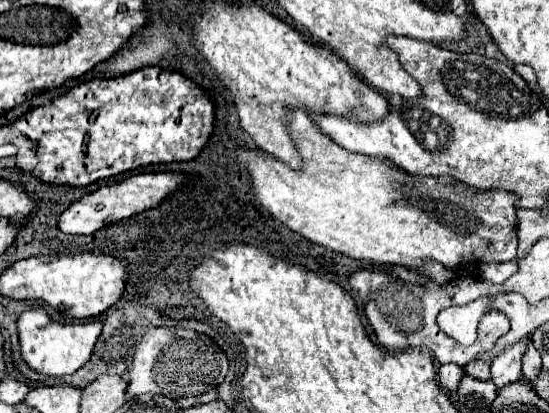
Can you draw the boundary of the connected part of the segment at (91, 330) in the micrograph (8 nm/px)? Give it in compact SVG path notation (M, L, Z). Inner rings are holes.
M42 307L26 309L18 319L18 335L24 361L38 373L52 377L62 377L78 371L90 359L100 333L102 333L102 321L62 325L54 321Z

